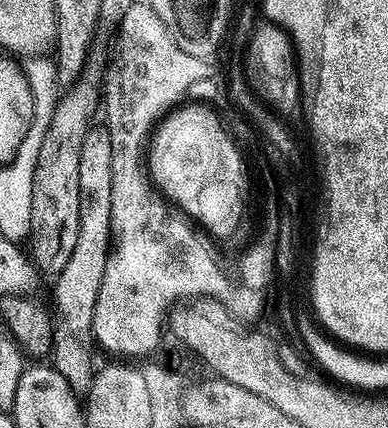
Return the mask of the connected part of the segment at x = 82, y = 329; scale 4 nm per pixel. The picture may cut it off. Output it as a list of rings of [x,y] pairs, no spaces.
[[[94,124],[84,136],[84,144],[80,144],[80,232],[76,236],[76,248],[72,248],[68,264],[64,264],[62,271],[53,279],[54,300],[58,304],[59,315],[57,314],[54,327],[52,365],[76,392],[89,390],[95,376],[96,366],[90,363],[90,344],[92,345],[96,296],[100,296],[100,284],[104,284],[104,268],[108,264],[108,256],[112,249],[111,224],[112,136],[105,124]]]

